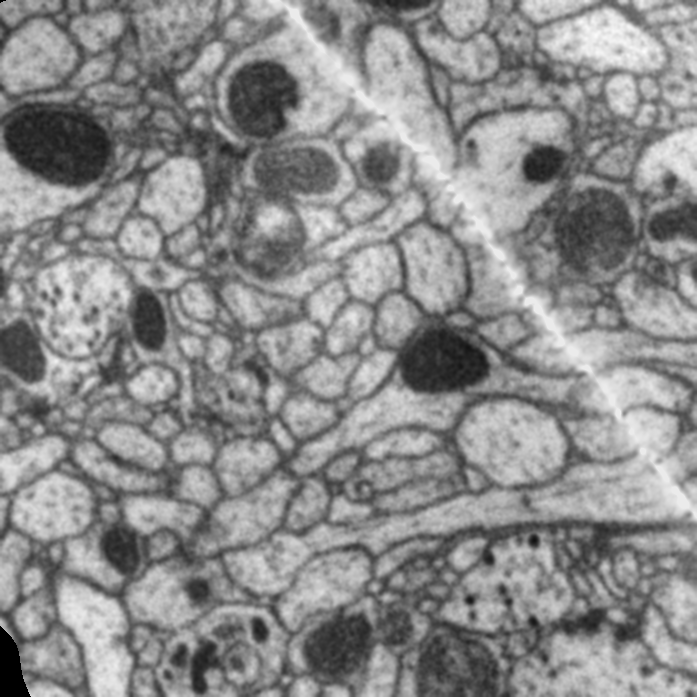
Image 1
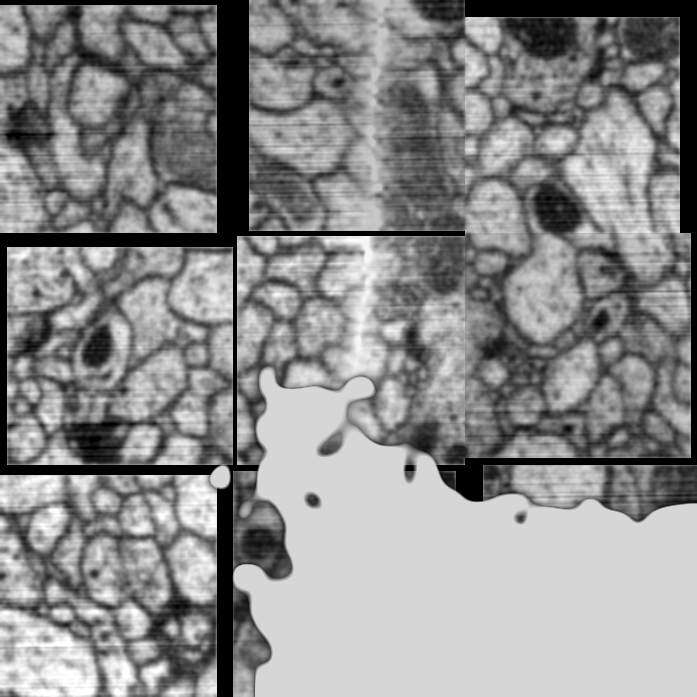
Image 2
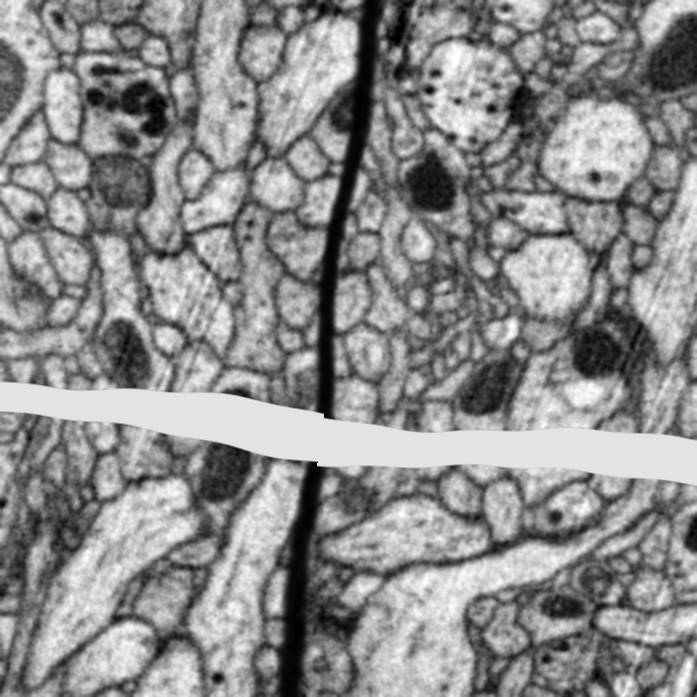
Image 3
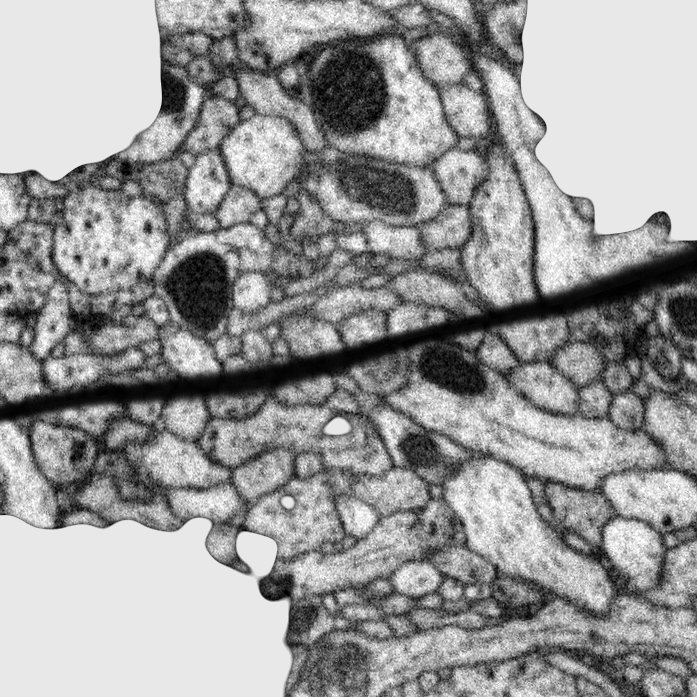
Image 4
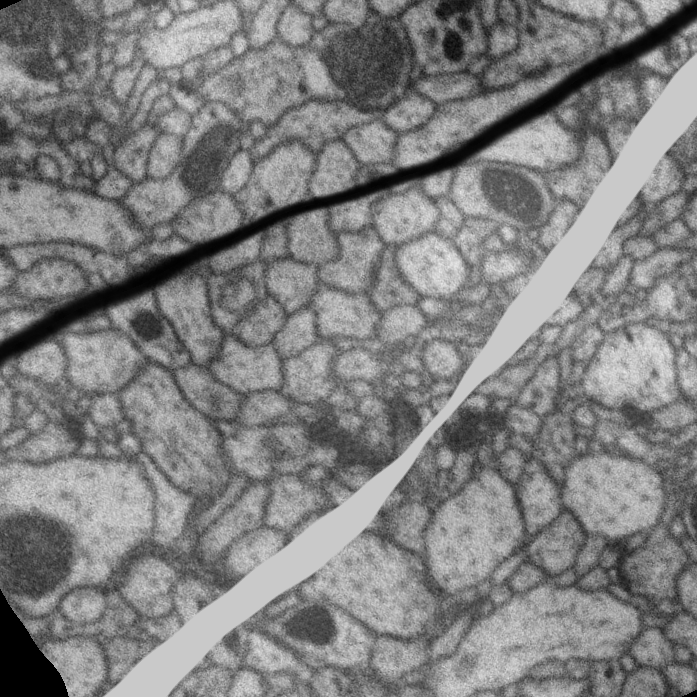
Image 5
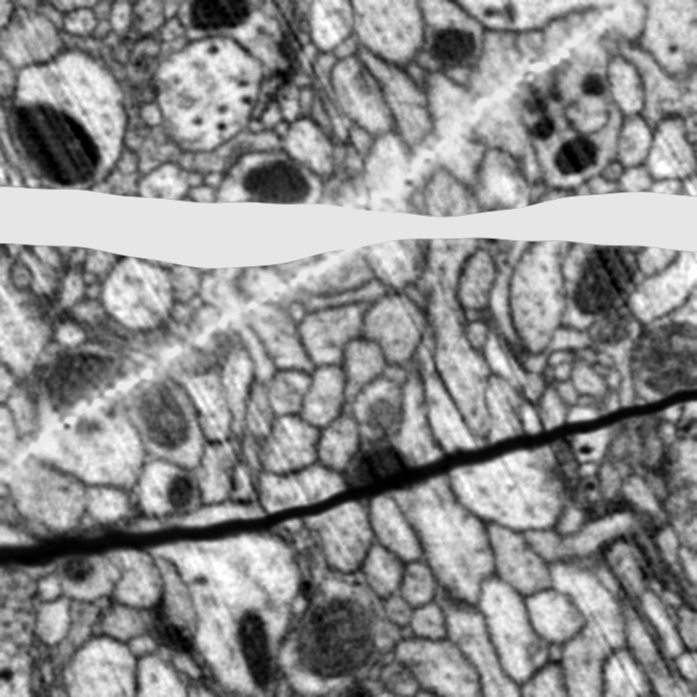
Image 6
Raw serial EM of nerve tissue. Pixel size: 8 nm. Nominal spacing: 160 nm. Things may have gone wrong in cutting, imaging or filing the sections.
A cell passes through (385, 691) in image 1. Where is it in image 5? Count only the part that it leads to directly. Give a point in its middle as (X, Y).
(201, 33)

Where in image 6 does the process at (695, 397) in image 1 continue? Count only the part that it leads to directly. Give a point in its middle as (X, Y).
(545, 695)

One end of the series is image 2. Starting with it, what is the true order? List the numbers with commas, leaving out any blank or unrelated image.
2, 5, 3, 4, 6, 1

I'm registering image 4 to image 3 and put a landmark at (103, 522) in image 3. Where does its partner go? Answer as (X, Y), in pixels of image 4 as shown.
(519, 579)

